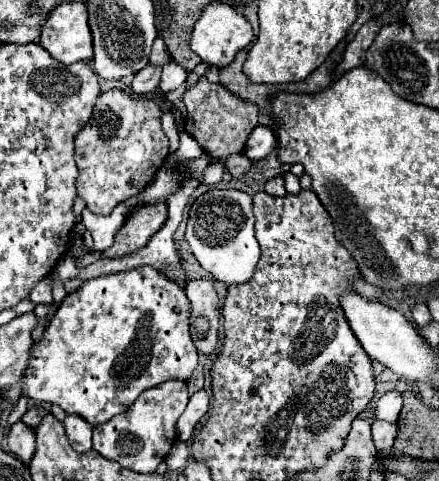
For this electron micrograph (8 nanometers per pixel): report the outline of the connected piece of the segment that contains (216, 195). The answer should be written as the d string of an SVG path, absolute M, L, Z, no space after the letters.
M210 189L200 195L190 209L186 241L190 243L196 261L212 273L214 281L220 281L226 287L250 281L260 257L260 245L254 237L252 197L234 189Z

